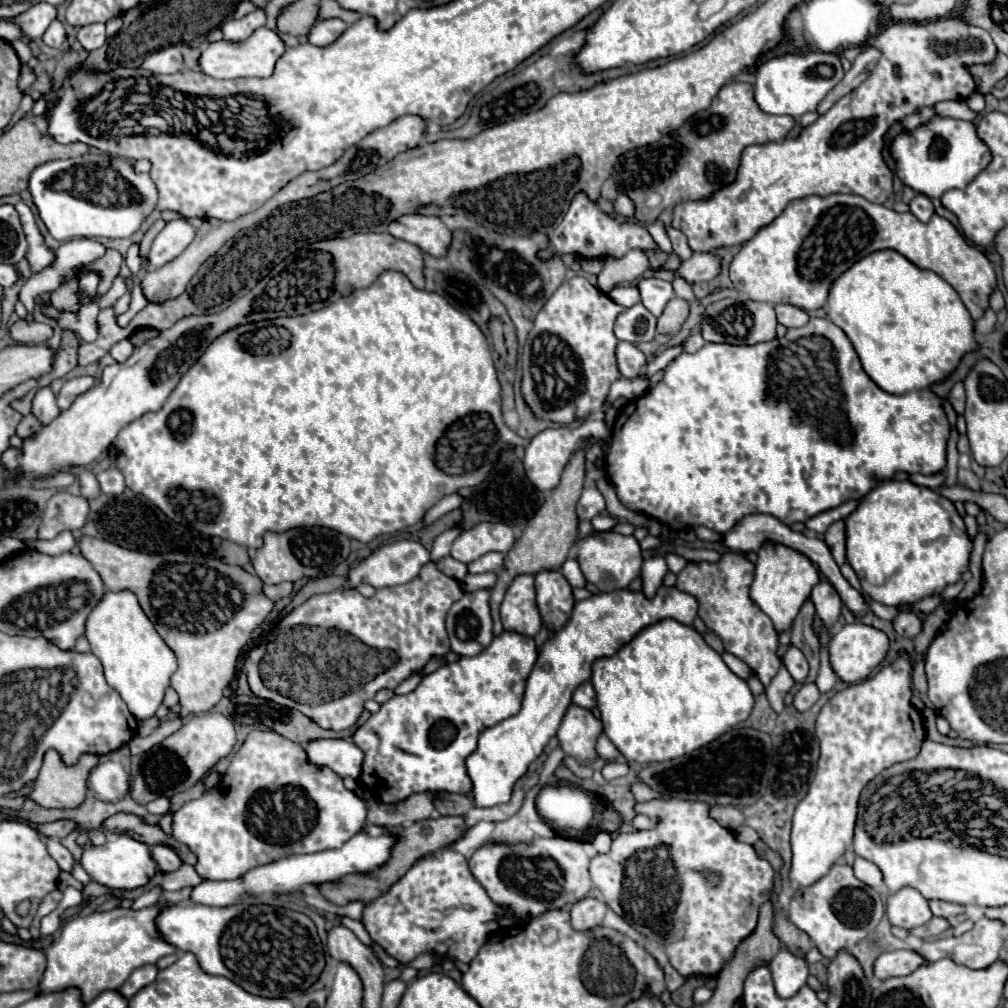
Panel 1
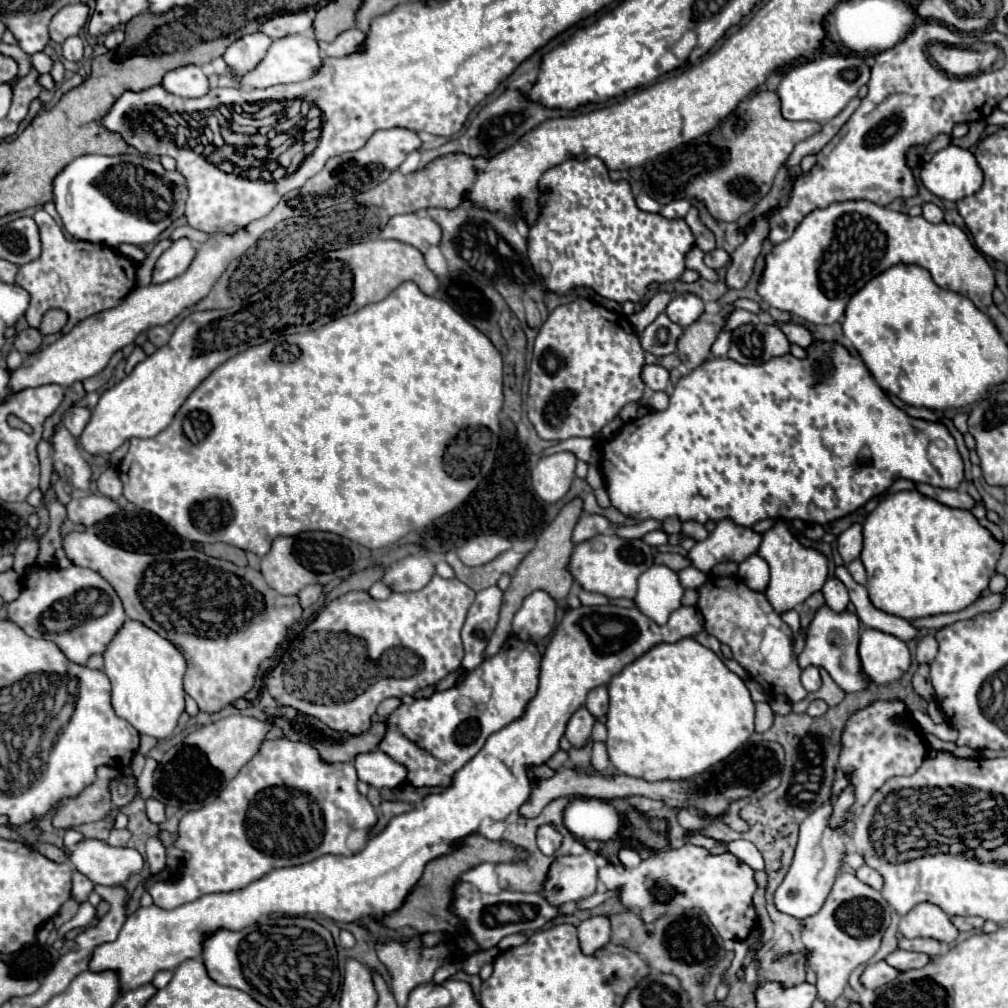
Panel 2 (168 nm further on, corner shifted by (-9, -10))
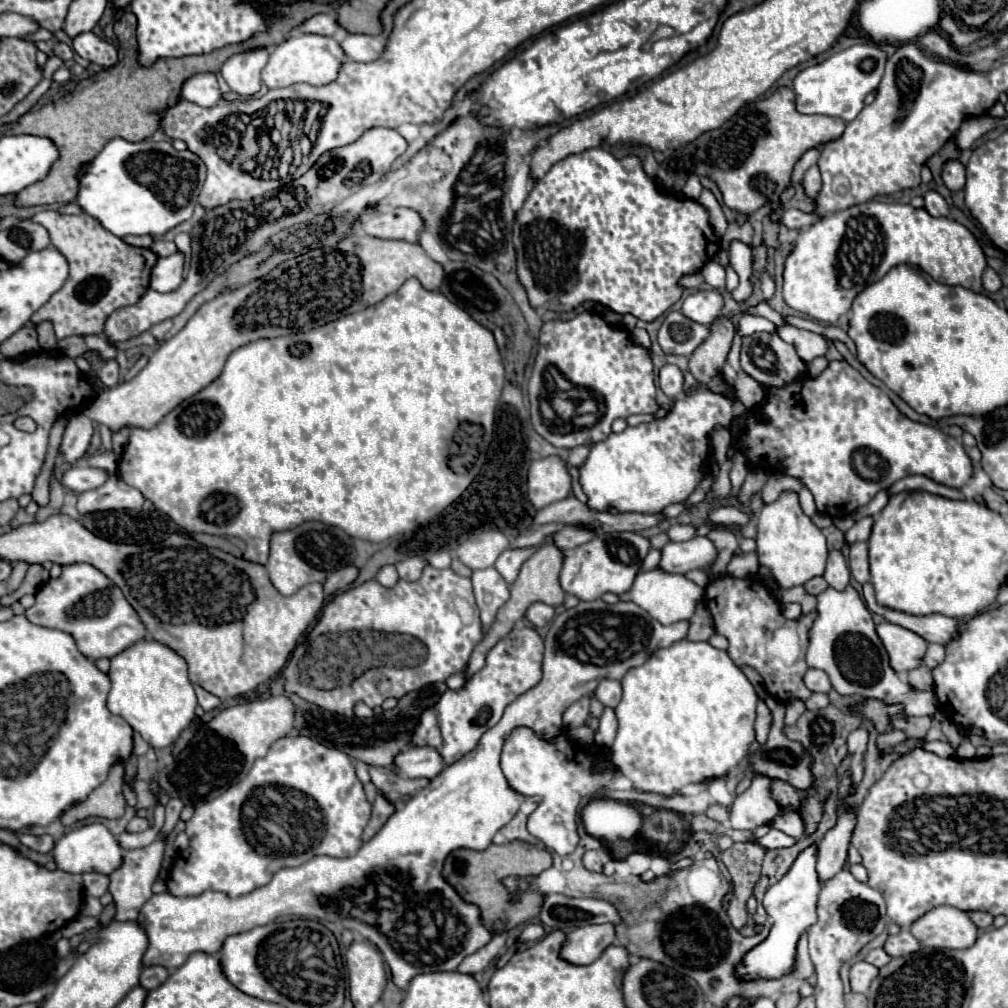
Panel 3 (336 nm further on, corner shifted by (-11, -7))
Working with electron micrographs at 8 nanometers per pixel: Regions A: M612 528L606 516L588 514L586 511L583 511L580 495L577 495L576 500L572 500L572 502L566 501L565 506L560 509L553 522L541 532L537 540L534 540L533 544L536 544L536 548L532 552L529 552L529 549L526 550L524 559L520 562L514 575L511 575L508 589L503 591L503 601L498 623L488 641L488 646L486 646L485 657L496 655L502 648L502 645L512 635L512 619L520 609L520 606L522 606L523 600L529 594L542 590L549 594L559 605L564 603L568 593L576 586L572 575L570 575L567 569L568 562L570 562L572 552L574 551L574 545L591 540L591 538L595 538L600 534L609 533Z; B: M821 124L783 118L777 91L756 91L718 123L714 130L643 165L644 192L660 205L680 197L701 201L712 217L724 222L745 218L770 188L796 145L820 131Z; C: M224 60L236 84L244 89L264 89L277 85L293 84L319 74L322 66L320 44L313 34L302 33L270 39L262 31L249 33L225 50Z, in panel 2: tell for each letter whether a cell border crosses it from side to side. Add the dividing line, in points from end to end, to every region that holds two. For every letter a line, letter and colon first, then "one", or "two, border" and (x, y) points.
A: two, border (583, 511), (571, 531), (570, 539), (574, 544)
B: one
C: two, border (273, 39), (258, 63), (252, 69), (236, 78)

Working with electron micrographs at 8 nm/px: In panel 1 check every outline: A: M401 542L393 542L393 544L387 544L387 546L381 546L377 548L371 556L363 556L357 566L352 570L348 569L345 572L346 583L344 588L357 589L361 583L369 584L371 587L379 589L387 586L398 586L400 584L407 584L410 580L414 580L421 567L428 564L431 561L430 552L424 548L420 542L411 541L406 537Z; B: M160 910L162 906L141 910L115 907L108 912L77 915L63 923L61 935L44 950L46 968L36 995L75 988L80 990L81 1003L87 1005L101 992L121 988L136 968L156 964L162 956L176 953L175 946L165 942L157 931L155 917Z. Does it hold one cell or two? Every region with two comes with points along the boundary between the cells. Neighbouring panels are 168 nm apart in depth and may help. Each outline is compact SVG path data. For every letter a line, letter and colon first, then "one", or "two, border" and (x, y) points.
A: one
B: one

